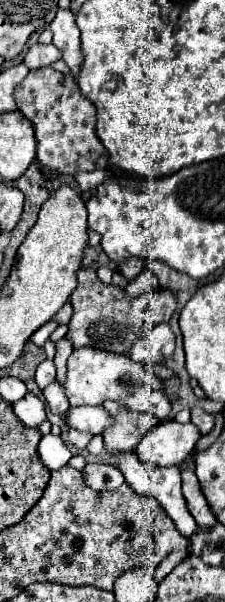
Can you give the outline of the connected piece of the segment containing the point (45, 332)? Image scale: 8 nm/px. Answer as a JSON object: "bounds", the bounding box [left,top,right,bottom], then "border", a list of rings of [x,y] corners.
{"bounds":[31,320,59,346],"border":[[[51,320],[51,322],[43,324],[43,326],[41,326],[41,328],[39,328],[39,330],[37,330],[33,336],[31,336],[31,340],[33,340],[37,346],[43,346],[43,342],[45,342],[45,340],[51,336],[51,332],[53,332],[57,326],[59,326],[59,324],[57,324],[55,320]]]}

